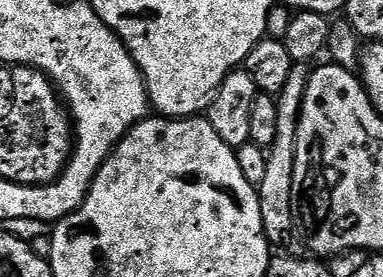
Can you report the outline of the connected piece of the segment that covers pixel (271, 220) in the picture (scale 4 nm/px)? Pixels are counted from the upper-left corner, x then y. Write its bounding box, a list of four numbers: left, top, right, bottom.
[257,64,311,238]

